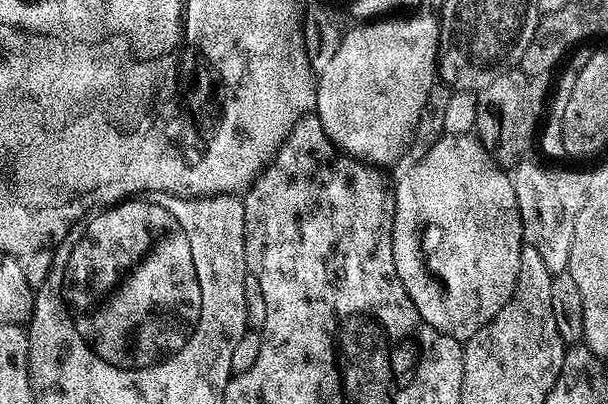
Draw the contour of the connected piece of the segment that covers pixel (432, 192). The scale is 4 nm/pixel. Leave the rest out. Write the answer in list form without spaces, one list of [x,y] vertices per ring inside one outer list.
[[[449,134],[441,140],[437,140],[437,144],[433,144],[433,148],[429,148],[429,152],[425,152],[425,160],[414,163],[410,169],[411,171],[399,183],[396,181],[393,186],[395,191],[393,260],[397,264],[397,276],[409,296],[409,300],[413,300],[417,312],[421,312],[425,324],[429,324],[434,330],[446,334],[449,338],[460,340],[472,338],[477,331],[485,328],[485,324],[489,324],[489,320],[493,320],[493,316],[497,316],[497,312],[501,312],[501,308],[505,308],[505,304],[509,300],[509,296],[513,296],[513,288],[517,284],[517,268],[521,264],[521,248],[525,243],[521,216],[517,208],[517,196],[513,192],[510,173],[494,162],[487,149],[483,147],[483,143],[479,141],[478,137],[471,134]]]

